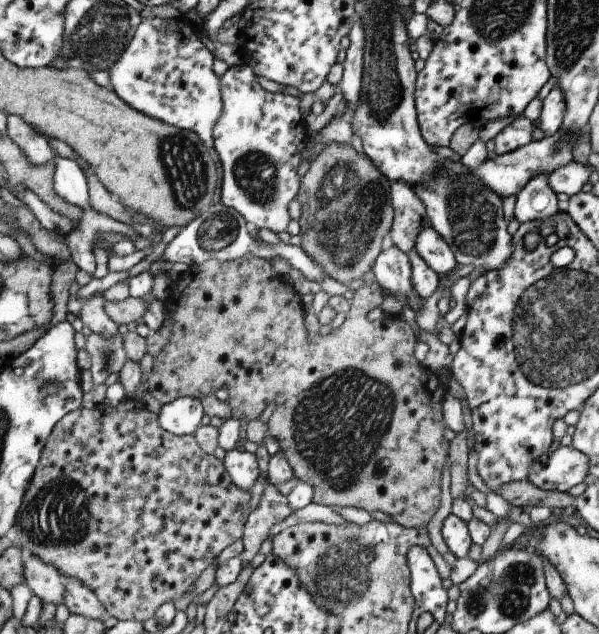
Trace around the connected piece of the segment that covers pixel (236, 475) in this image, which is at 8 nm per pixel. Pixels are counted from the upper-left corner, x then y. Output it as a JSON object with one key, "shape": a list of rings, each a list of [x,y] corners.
{"shape":[[[235,448],[226,452],[224,462],[232,480],[244,490],[249,490],[259,477],[259,463],[254,453],[242,448]]]}

